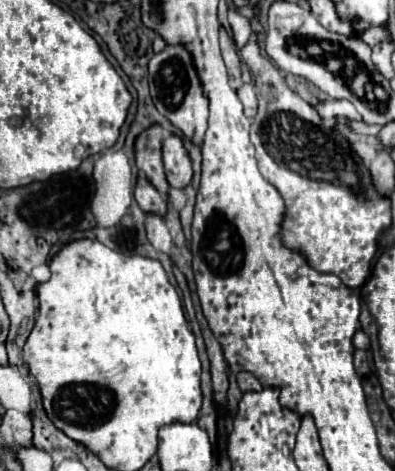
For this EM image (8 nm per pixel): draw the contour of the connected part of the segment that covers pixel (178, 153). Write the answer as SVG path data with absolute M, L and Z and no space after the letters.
M171 135L163 141L163 163L165 163L167 181L171 187L185 189L193 181L191 157L189 157L181 137Z

